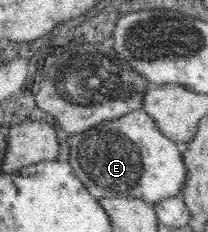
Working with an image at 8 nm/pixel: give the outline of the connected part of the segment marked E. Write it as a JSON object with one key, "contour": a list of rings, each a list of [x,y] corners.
{"contour":[[[106,121],[74,135],[67,162],[92,197],[98,200],[123,196],[142,199],[142,192],[138,188],[138,180],[144,170],[140,146],[134,144],[126,134],[112,128],[108,130]]]}

